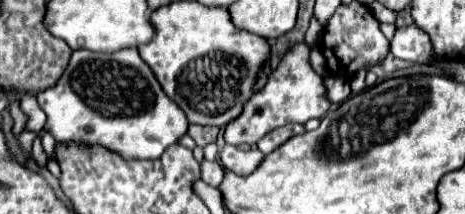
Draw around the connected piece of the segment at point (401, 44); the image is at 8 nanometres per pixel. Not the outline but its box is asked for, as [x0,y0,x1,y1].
[390,24,434,64]

